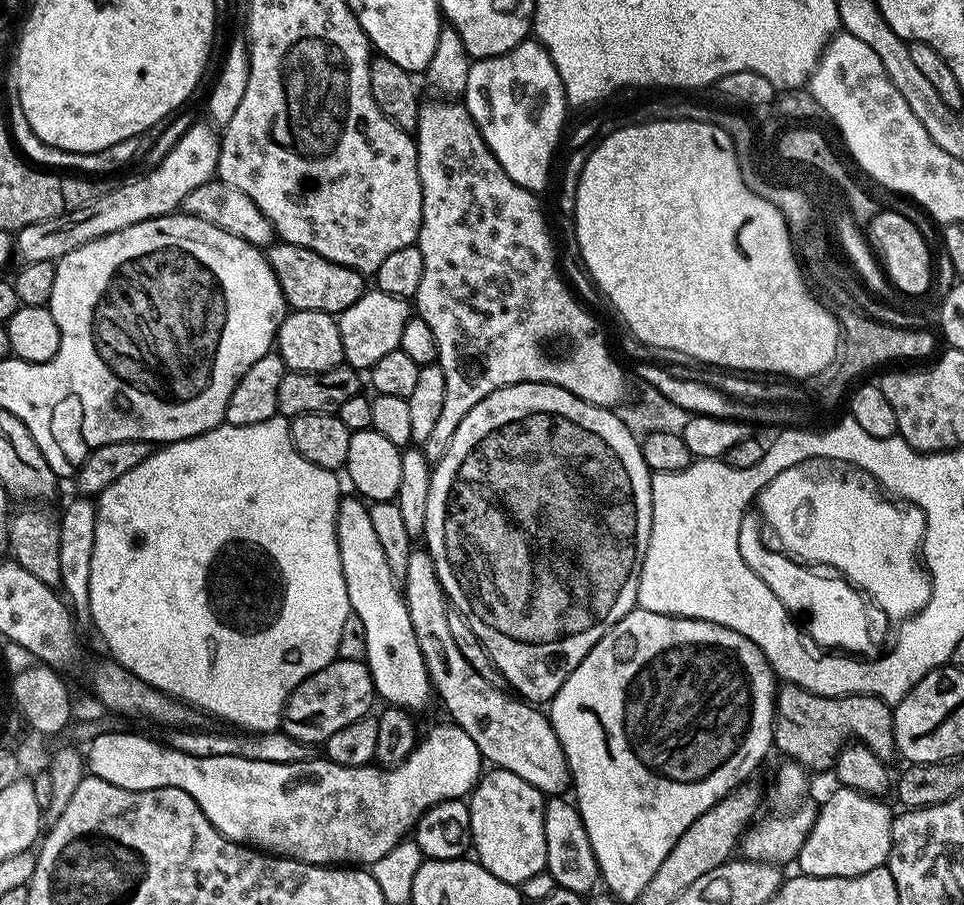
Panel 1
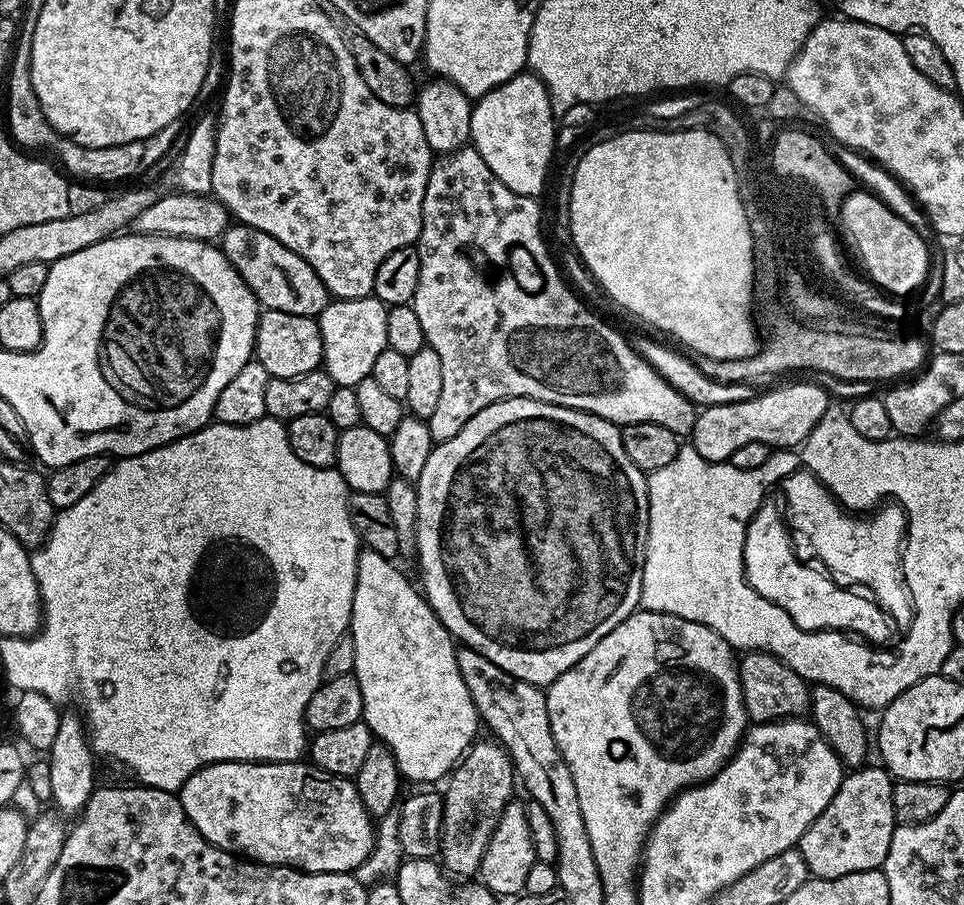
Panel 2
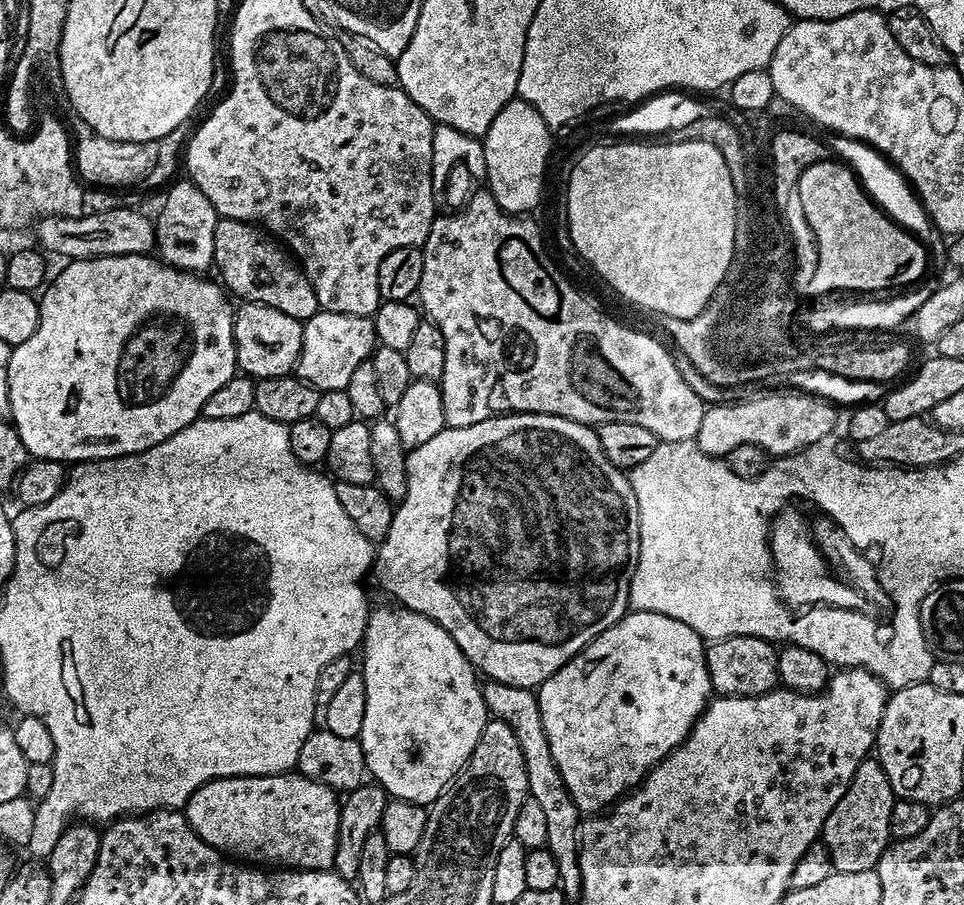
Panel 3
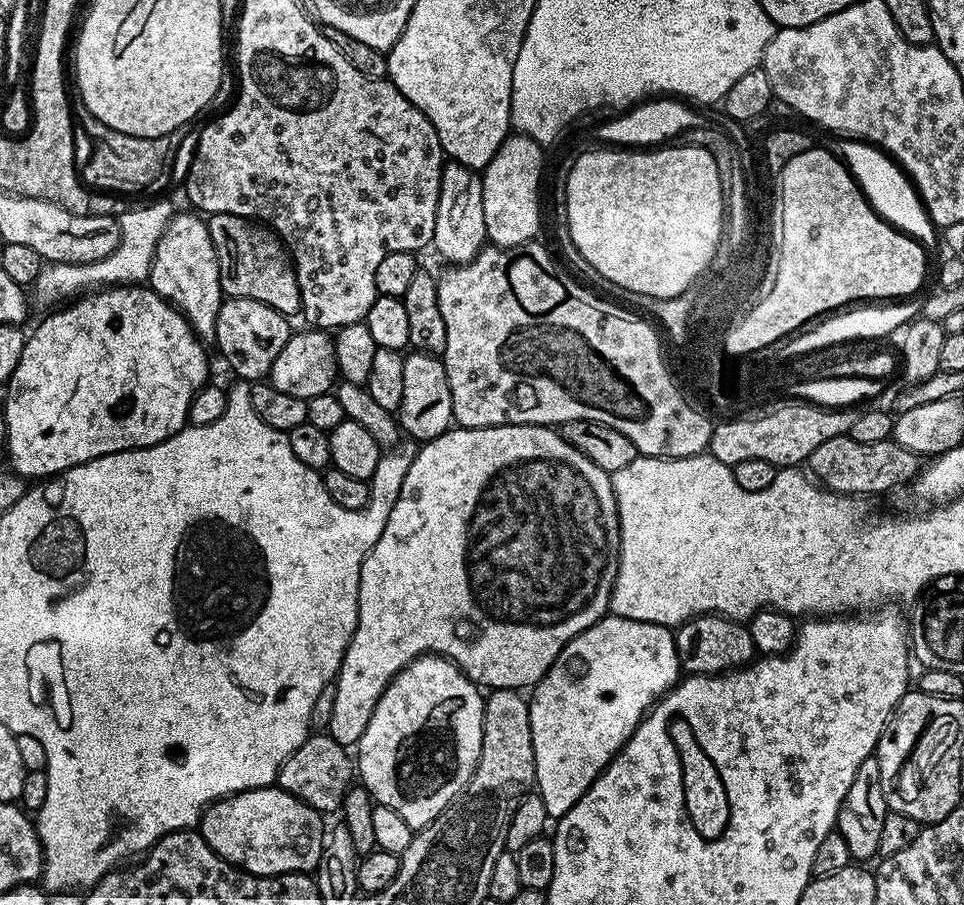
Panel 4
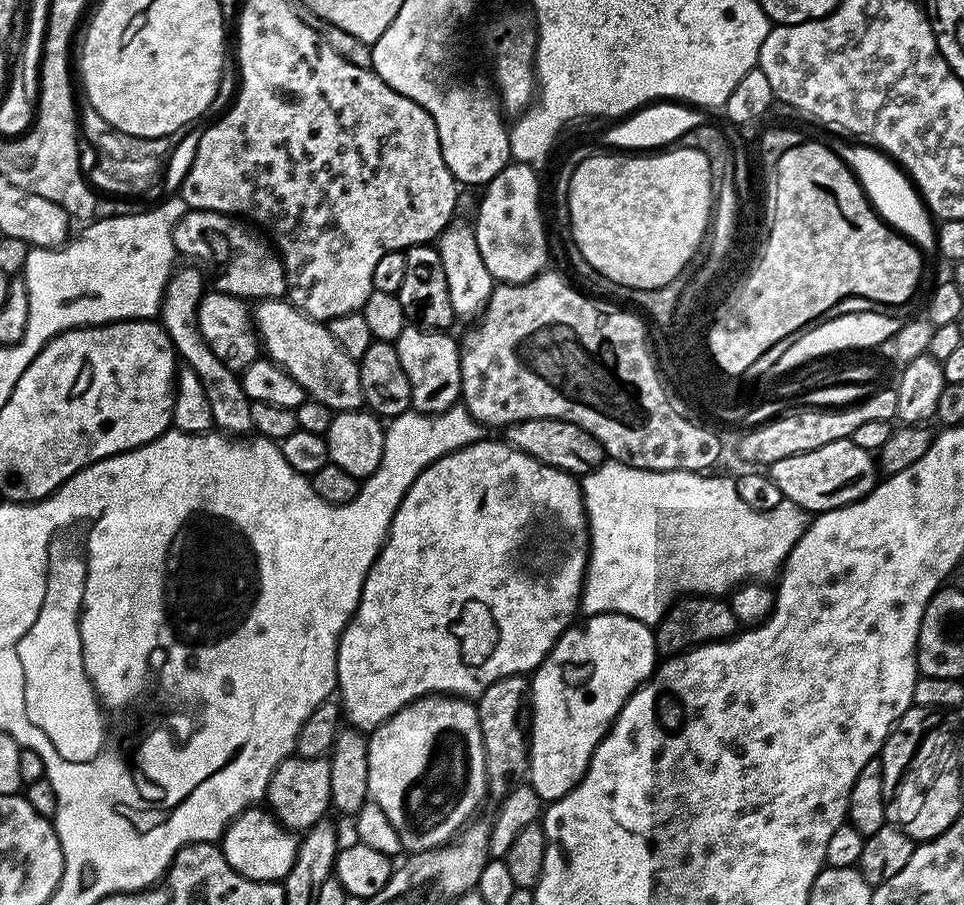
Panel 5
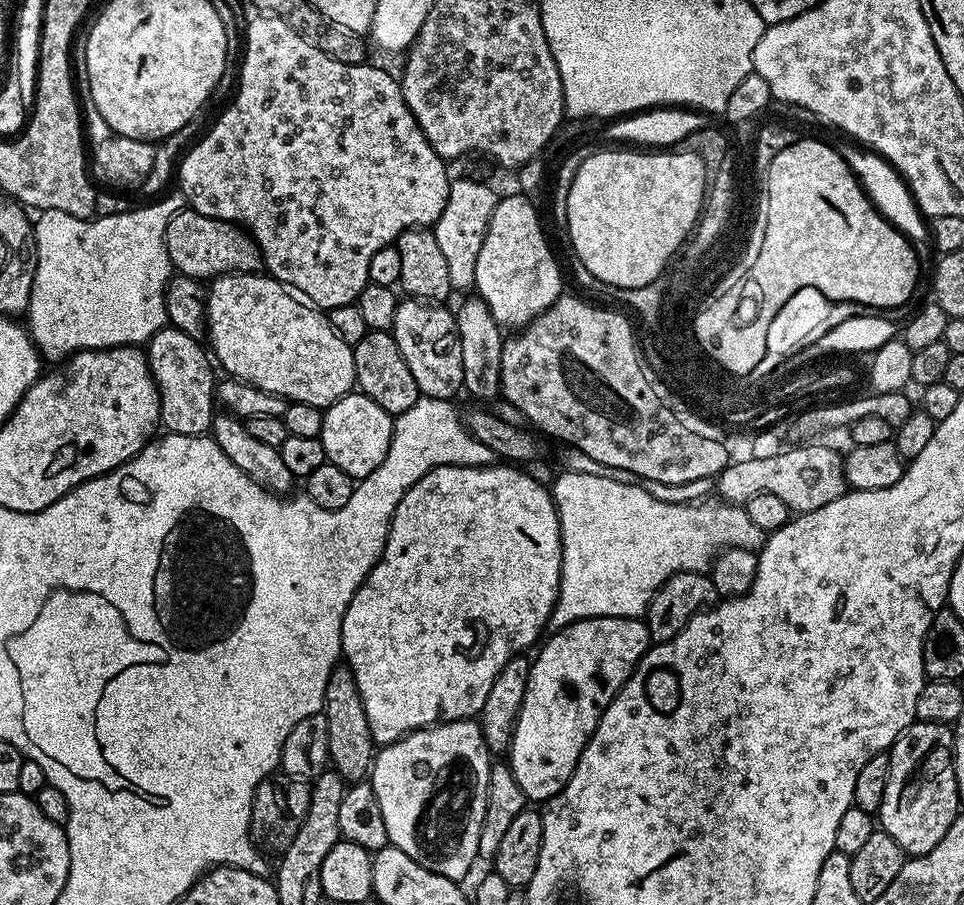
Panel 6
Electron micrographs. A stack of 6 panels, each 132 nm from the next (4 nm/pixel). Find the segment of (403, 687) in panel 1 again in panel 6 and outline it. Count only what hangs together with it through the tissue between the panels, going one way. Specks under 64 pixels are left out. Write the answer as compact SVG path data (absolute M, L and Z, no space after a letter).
M475 719L446 720L383 745L372 761L370 783L374 794L378 794L378 806L382 806L389 841L426 866L426 870L442 874L442 878L463 881L472 863L478 860L478 834L486 814L486 790L492 765L488 743Z

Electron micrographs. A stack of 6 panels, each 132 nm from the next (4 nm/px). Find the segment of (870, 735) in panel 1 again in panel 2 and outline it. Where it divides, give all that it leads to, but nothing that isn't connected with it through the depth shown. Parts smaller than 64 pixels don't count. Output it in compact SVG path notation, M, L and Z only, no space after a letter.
M748 650L739 657L742 698L752 724L770 724L773 720L800 718L809 711L812 694L809 681L803 680L790 666L769 652Z

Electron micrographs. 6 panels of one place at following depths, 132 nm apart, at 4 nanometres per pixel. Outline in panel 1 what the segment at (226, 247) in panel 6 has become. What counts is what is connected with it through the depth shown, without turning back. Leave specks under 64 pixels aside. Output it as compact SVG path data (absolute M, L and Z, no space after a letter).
M276 242L267 249L266 255L268 264L278 278L278 286L282 286L282 294L289 309L339 314L354 306L354 302L358 302L358 298L362 298L366 291L365 273L338 262L330 262L330 258L322 258L322 254L314 254L314 250Z

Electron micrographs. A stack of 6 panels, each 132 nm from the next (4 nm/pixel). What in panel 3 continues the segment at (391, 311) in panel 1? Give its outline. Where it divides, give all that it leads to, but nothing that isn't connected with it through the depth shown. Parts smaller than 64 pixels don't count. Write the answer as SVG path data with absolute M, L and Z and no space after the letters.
M321 310L303 321L303 325L302 350L294 372L319 392L347 389L354 370L369 360L378 347L376 331L371 319L366 316Z

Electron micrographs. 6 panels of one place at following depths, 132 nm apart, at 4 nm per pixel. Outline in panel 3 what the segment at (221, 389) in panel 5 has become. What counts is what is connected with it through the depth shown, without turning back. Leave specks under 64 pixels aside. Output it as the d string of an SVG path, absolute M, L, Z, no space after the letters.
M190 178L183 179L169 190L159 216L155 217L156 248L159 257L173 268L202 274L215 263L214 230L220 217L202 190Z

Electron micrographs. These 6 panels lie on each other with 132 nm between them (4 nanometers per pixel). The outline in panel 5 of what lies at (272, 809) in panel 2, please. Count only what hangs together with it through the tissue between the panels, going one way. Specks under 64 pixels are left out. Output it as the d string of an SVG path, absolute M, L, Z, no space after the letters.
M253 806L230 821L218 847L226 862L230 862L238 874L251 880L282 882L294 866L294 858L298 854L298 836L285 828L267 807Z

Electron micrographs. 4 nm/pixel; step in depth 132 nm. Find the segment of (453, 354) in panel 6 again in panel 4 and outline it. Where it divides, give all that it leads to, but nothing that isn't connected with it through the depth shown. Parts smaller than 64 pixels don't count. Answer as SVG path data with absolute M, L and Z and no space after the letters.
M409 351L404 356L402 375L405 383L402 386L402 406L398 419L403 435L416 442L427 442L453 427L452 395L443 359L431 352Z

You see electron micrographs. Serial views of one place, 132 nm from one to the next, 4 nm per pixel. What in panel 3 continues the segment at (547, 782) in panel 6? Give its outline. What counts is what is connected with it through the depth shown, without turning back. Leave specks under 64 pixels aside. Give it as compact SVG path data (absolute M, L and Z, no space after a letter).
M635 610L625 612L622 619L614 622L614 626L607 628L601 636L595 636L577 656L570 658L554 675L546 678L538 689L542 726L546 730L546 738L550 742L550 754L554 754L554 762L558 766L560 776L568 788L568 793L576 799L576 805L580 807L581 813L599 813L619 800L629 790L637 787L640 781L652 771L655 764L666 759L692 733L696 719L703 716L704 709L708 707L713 696L710 674L706 666L706 641L704 637L699 636L694 630L690 630L690 626L686 626L686 622L678 622L678 618L670 618L666 614Z

